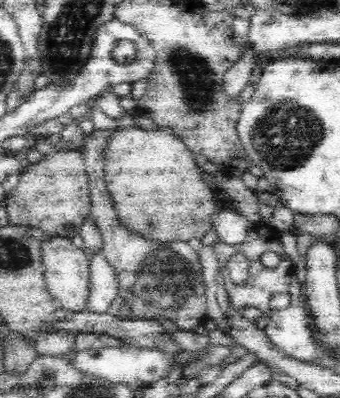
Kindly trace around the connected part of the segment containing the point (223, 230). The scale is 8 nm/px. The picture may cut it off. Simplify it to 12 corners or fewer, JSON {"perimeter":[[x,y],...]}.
{"perimeter":[[232,206],[213,218],[218,240],[241,243],[254,228]]}

